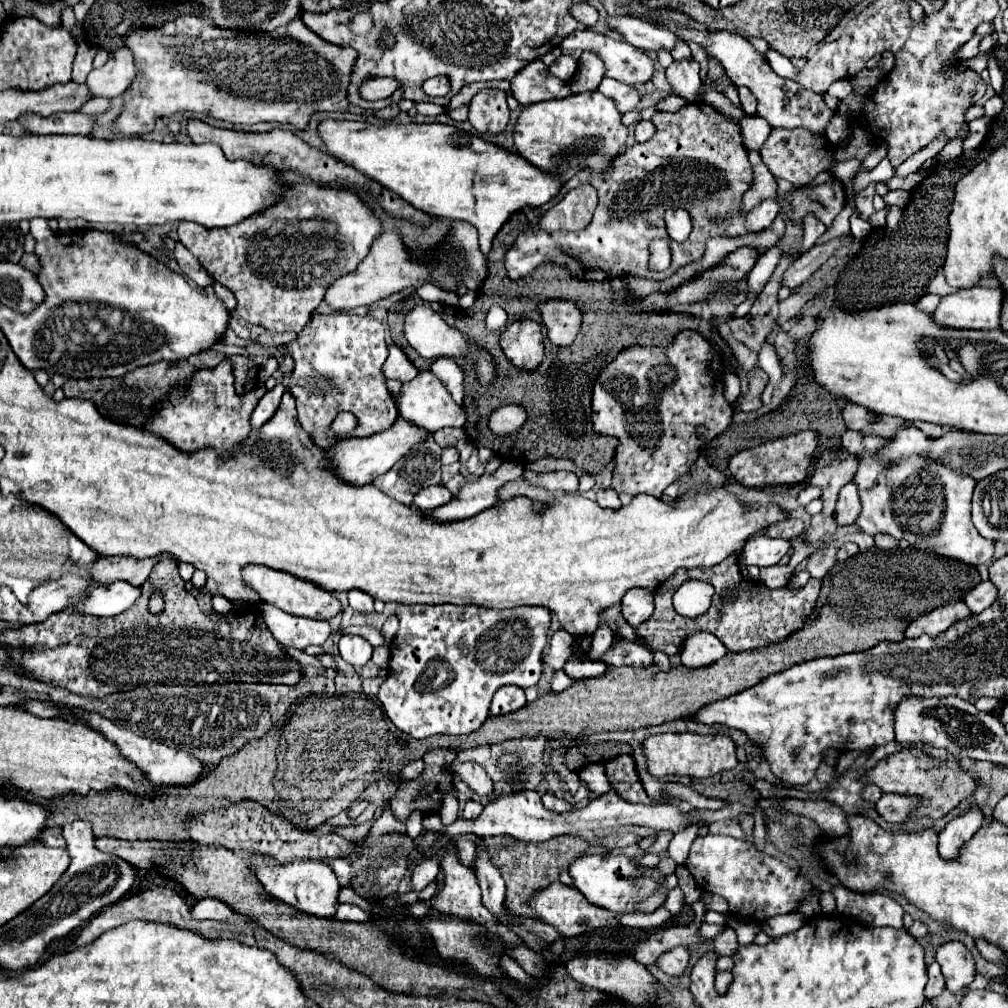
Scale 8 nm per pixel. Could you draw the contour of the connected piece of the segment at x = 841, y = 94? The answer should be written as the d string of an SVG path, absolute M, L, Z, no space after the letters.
M836 80L830 88L828 88L828 94L838 98L838 100L844 100L848 94L852 92L852 84L848 80Z

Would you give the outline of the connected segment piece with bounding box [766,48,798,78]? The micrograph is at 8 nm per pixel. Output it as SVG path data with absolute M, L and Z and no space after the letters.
M768 48L768 52L766 52L766 60L768 60L768 64L772 66L772 70L774 70L778 76L782 76L782 78L792 78L792 76L798 74L798 70L792 66L792 62L790 62L788 58L780 56L778 52L774 52L774 50L770 50L770 48Z

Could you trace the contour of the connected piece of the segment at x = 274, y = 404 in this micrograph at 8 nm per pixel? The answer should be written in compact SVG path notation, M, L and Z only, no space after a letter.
M278 384L278 386L274 386L270 392L266 392L262 396L262 400L258 402L258 406L252 412L252 428L260 428L264 422L268 422L274 416L284 390L286 388L282 384Z

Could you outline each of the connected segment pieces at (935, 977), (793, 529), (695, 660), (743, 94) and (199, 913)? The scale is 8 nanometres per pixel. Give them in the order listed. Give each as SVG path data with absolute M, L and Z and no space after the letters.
M934 962L928 966L928 984L924 988L924 994L928 1000L940 996L944 990L944 978L942 978L942 972L940 972L940 966Z
M788 518L788 520L778 522L778 524L774 524L772 528L768 528L766 534L772 536L772 538L784 538L784 540L790 540L790 538L798 536L800 532L804 532L804 528L806 528L806 526L804 526L802 520L798 520L798 518Z
M696 632L684 640L682 646L682 664L686 668L704 668L718 662L726 654L726 646L710 632Z
M738 88L738 98L746 116L756 116L756 98L752 96L752 92L748 88Z
M204 898L204 900L198 900L192 910L190 910L192 918L196 920L218 920L218 922L228 922L234 912L230 906L226 906L224 902L220 900L214 900L214 898Z

